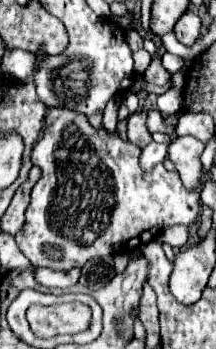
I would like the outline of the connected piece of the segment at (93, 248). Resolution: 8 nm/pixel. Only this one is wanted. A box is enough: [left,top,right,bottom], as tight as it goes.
[16,108,200,270]

